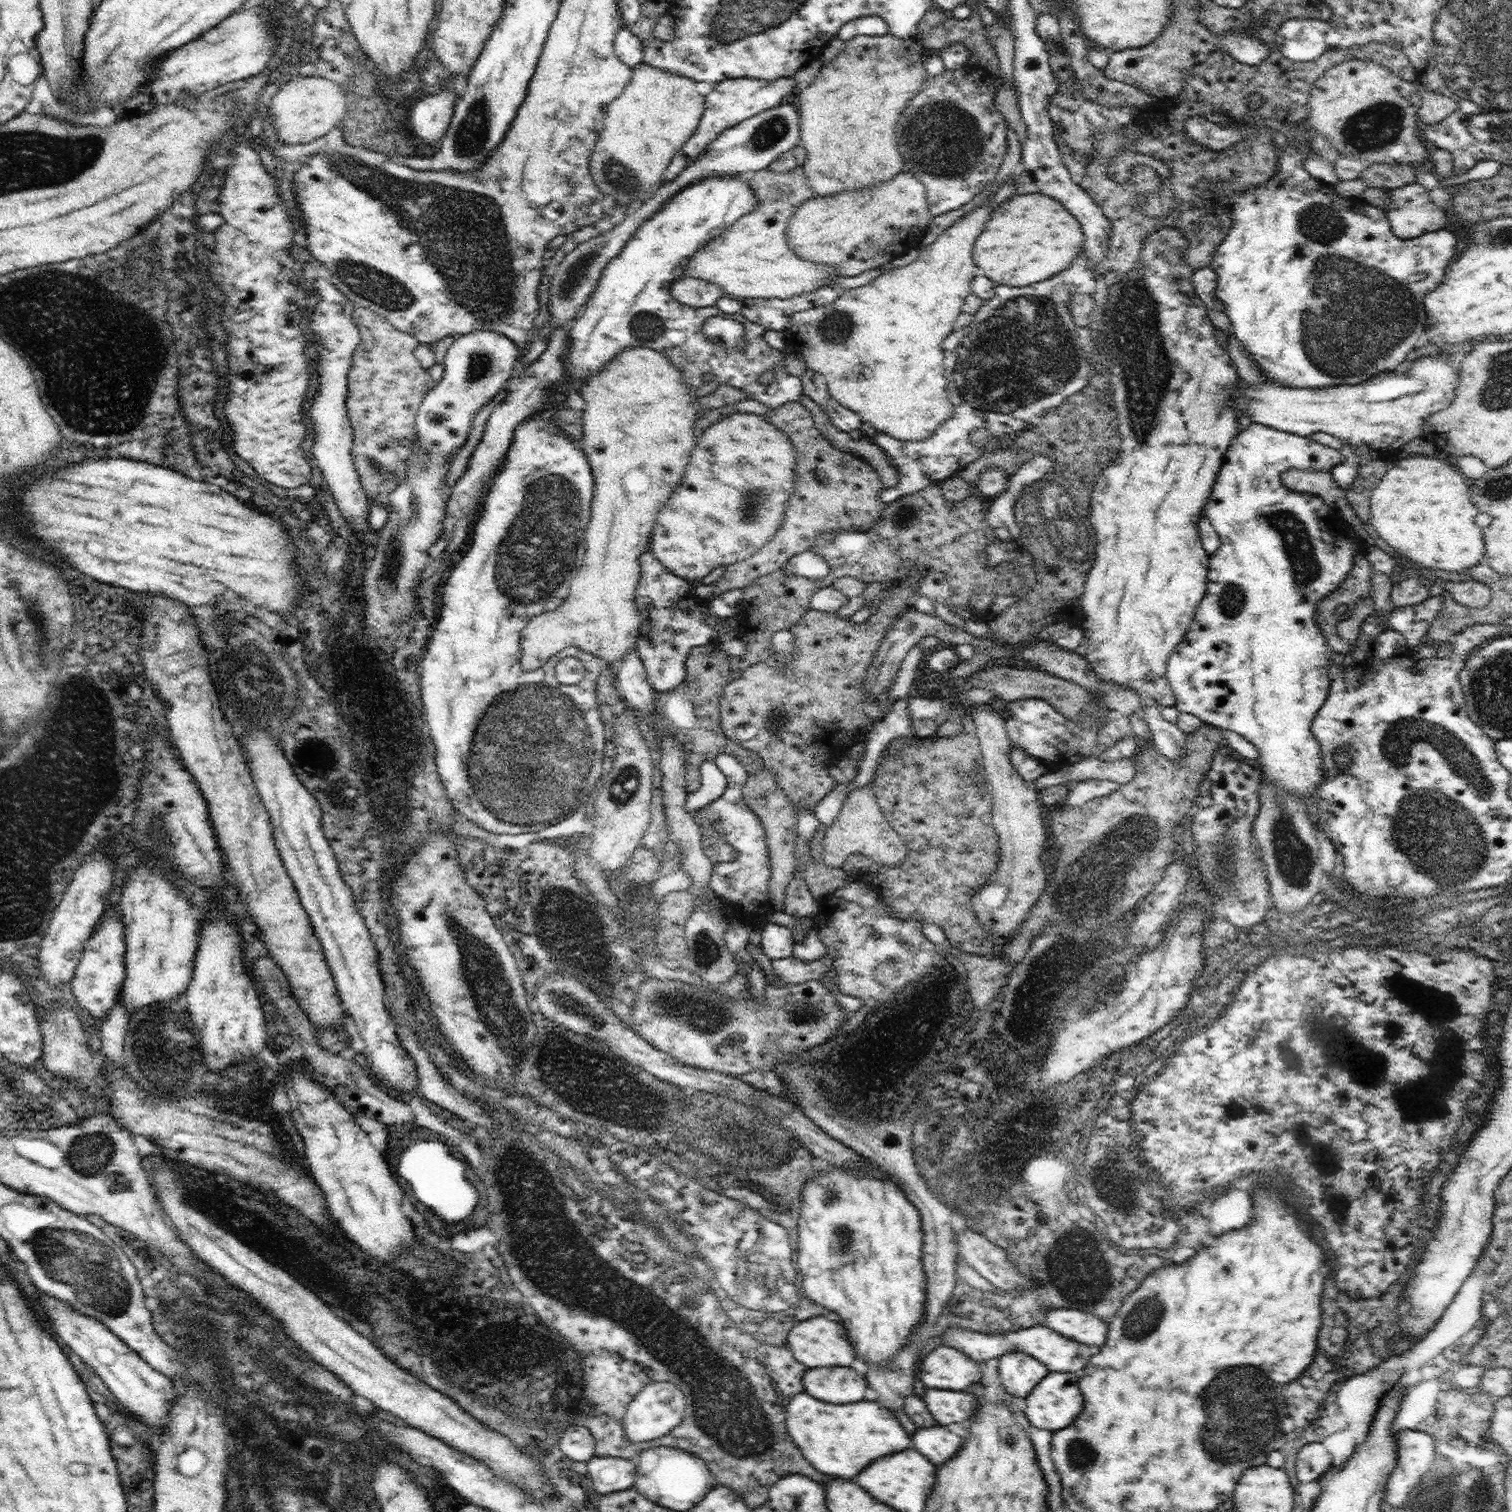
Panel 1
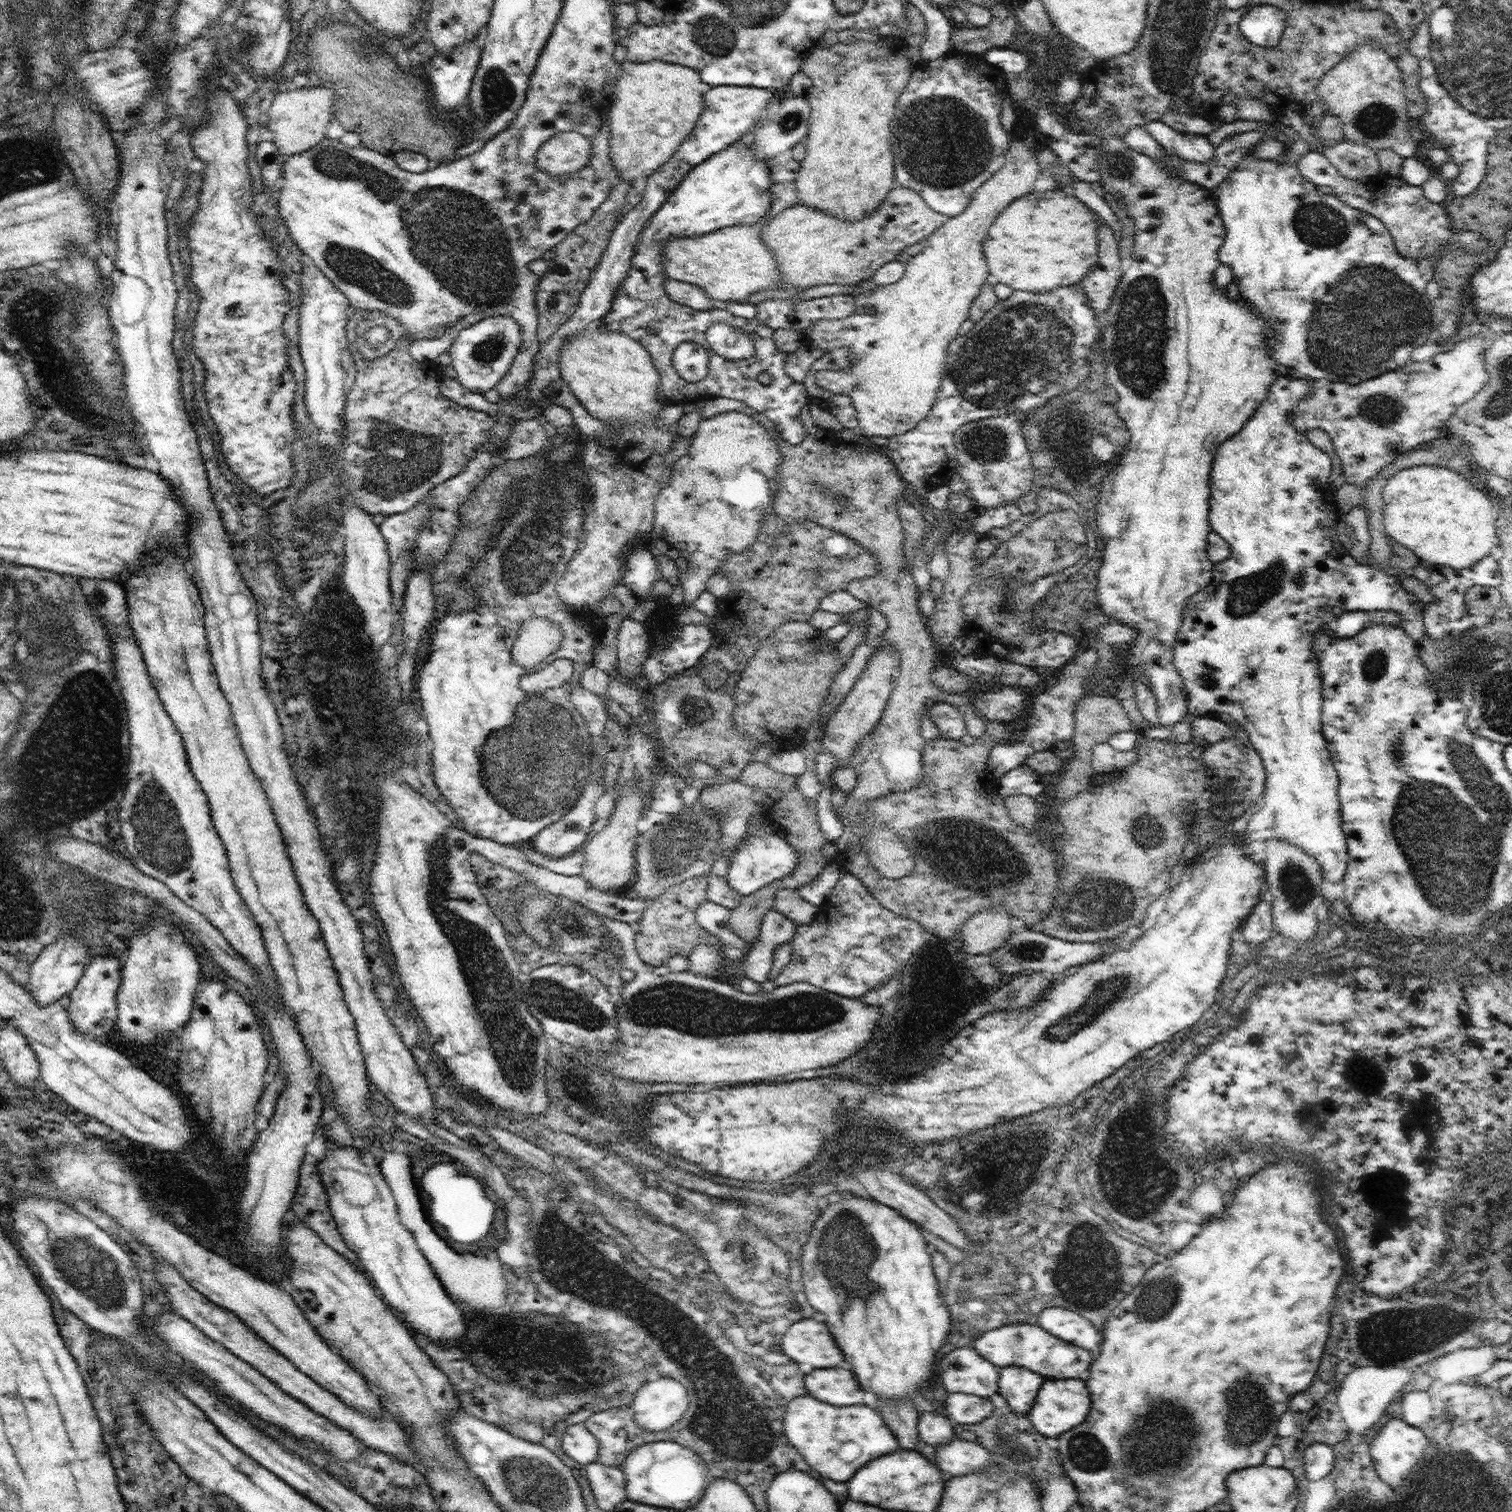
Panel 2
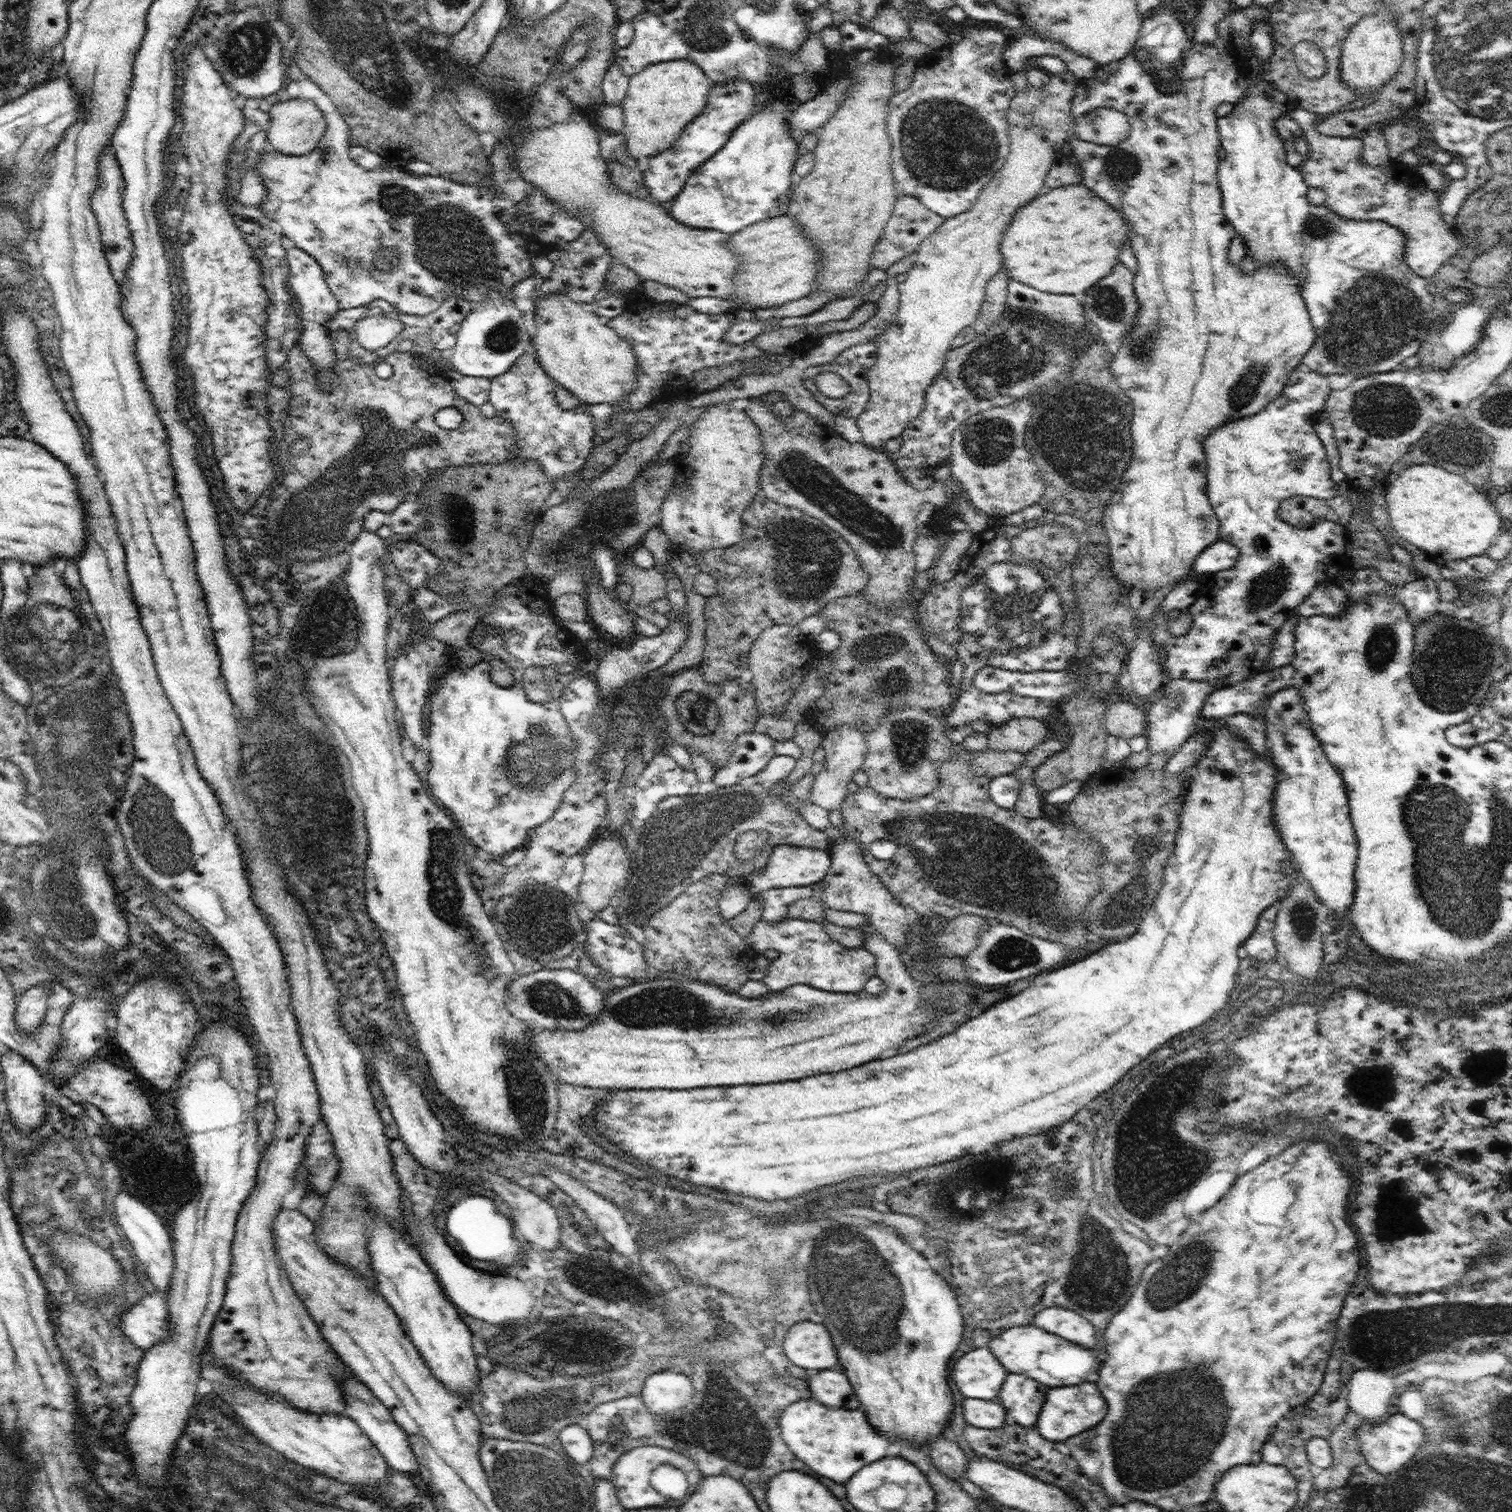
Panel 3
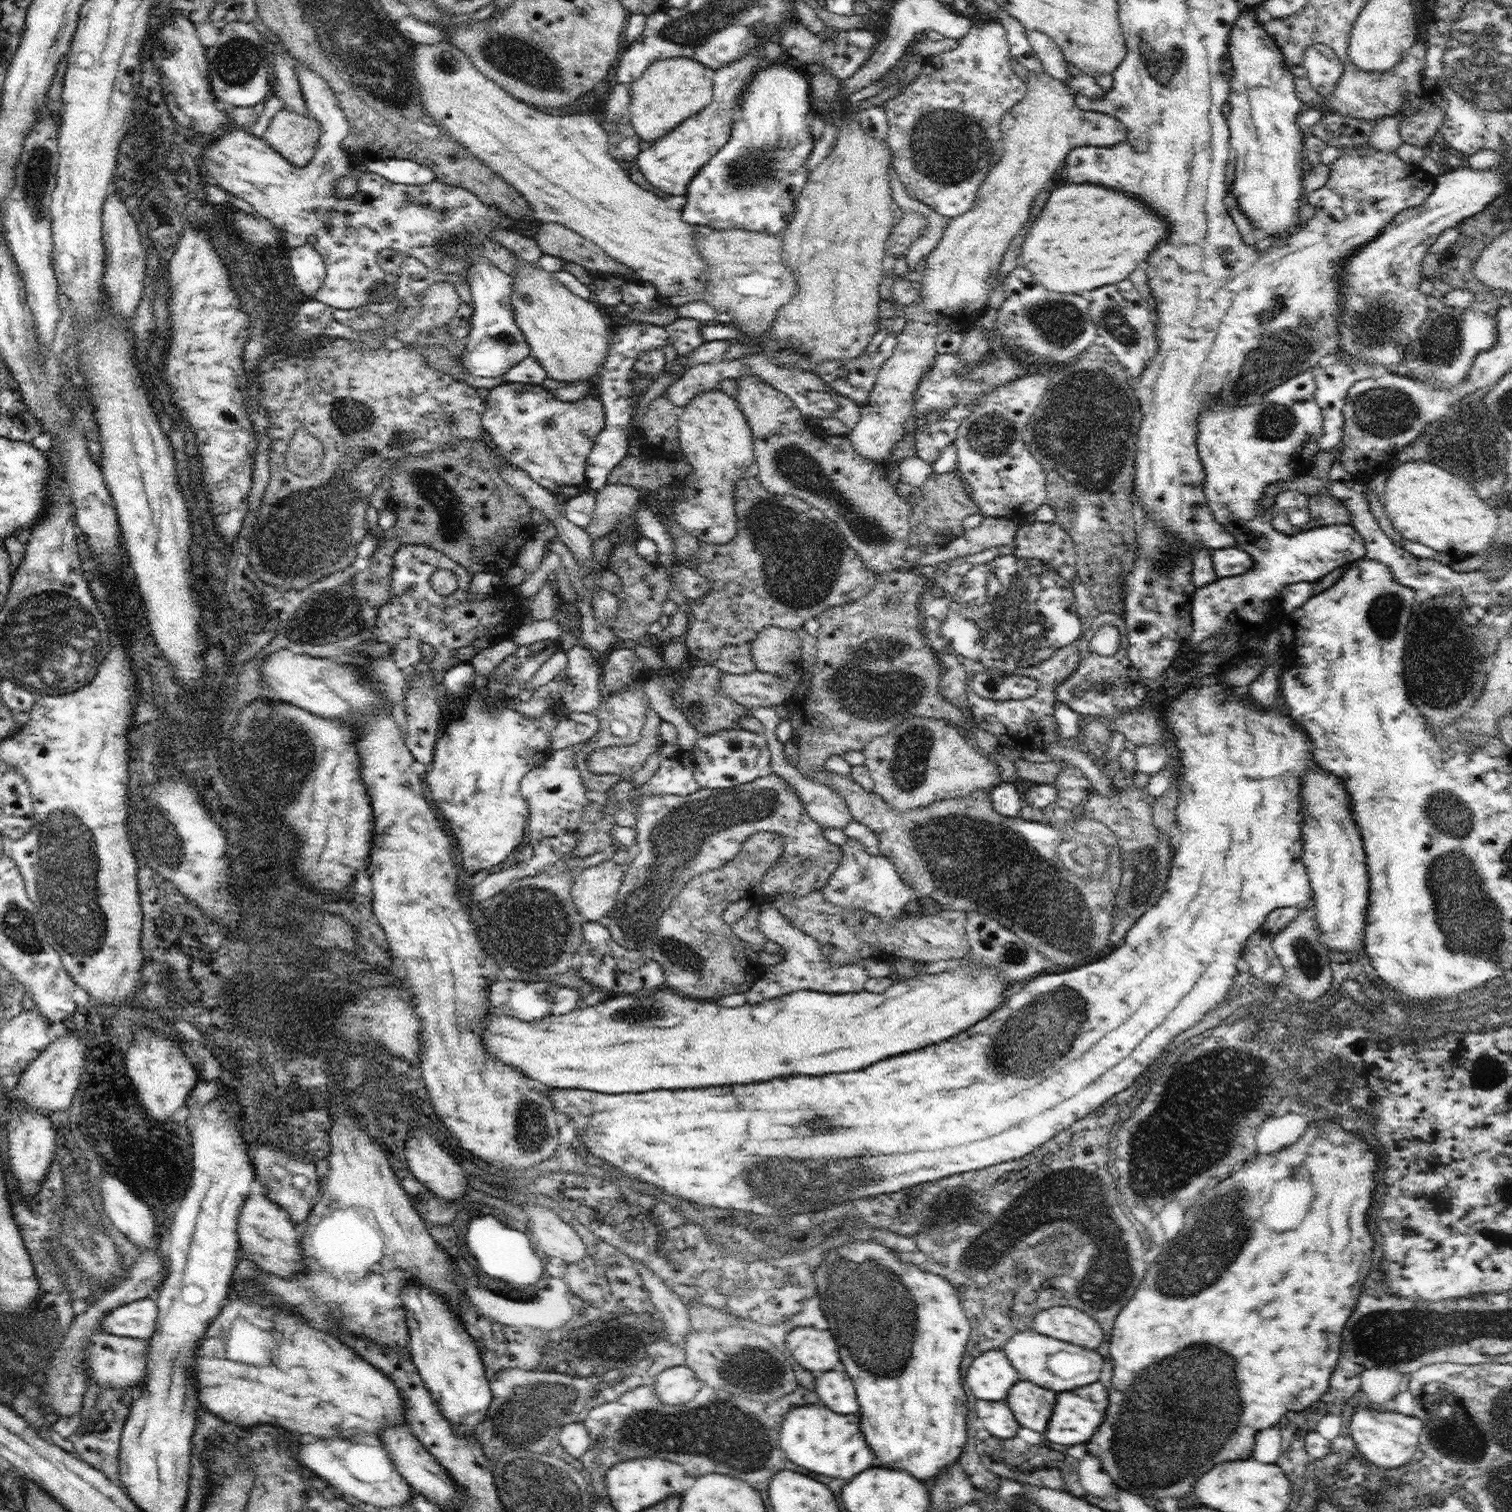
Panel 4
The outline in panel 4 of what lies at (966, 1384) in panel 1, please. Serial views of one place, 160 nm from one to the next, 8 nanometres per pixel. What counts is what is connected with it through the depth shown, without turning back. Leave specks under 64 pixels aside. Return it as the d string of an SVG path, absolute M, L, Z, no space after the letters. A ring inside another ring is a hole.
M990 1350L972 1360L966 1380L977 1399L1004 1401L1019 1378L1004 1351Z

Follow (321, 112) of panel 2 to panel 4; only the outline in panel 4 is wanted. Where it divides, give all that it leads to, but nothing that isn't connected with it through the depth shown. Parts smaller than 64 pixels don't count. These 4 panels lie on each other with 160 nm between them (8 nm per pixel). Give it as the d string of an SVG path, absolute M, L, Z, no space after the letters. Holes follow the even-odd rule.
M280 109L261 136L293 168L306 166L315 155L322 129L308 114Z

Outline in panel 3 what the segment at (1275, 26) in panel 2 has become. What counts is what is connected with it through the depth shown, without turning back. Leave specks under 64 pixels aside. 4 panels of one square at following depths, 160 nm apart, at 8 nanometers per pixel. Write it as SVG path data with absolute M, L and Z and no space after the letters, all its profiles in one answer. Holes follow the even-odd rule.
M1267 18L1259 20L1254 25L1251 31L1251 36L1249 37L1249 60L1246 61L1252 69L1247 74L1247 92L1249 92L1242 99L1241 103L1234 105L1233 111L1230 115L1219 118L1217 120L1218 130L1220 133L1221 144L1224 150L1227 152L1226 157L1221 159L1218 168L1218 179L1220 190L1222 193L1223 211L1226 218L1230 221L1230 224L1235 228L1238 236L1242 236L1247 245L1246 256L1252 256L1254 260L1260 267L1267 267L1268 265L1284 265L1287 269L1296 277L1300 279L1301 282L1301 293L1306 306L1308 307L1312 324L1317 332L1317 337L1314 346L1305 354L1302 358L1301 364L1305 364L1308 370L1312 370L1318 374L1322 375L1346 375L1354 374L1357 378L1362 378L1362 376L1370 374L1380 374L1382 372L1390 372L1400 368L1402 360L1410 358L1417 354L1422 346L1422 340L1428 336L1428 326L1430 326L1430 320L1433 317L1433 294L1426 291L1426 285L1431 281L1422 278L1419 274L1416 274L1405 261L1405 244L1406 237L1405 234L1397 229L1395 226L1388 224L1384 221L1378 220L1350 220L1349 218L1342 218L1339 214L1330 210L1325 203L1322 205L1312 205L1308 201L1308 188L1302 174L1300 174L1300 169L1298 167L1292 166L1287 161L1287 152L1285 149L1285 142L1283 138L1277 133L1275 129L1275 120L1280 118L1282 115L1291 113L1292 110L1288 107L1287 96L1276 87L1273 87L1268 81L1265 81L1261 74L1263 74L1263 62L1273 55L1273 41L1270 38L1270 32L1272 31L1272 25L1270 25Z

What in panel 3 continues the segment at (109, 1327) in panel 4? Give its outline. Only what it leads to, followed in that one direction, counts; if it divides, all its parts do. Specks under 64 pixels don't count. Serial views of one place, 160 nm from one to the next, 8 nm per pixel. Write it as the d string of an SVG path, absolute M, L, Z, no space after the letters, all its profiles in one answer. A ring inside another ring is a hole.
M146 1293L122 1316L122 1333L140 1350L166 1342L170 1334L169 1314L164 1293Z

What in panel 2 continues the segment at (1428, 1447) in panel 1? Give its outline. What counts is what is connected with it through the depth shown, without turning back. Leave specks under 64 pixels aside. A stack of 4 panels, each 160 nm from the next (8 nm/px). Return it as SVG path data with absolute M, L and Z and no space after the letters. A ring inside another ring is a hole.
M1392 1418L1381 1428L1370 1443L1369 1453L1374 1463L1375 1472L1387 1485L1397 1487L1404 1476L1410 1472L1412 1466L1427 1449L1428 1438L1423 1430L1410 1426L1404 1419Z

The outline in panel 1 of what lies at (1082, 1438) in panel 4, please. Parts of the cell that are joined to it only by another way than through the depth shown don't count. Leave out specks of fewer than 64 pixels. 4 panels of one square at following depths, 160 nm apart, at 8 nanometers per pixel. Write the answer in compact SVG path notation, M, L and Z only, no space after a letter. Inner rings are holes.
M1049 1372L1026 1396L1024 1413L1036 1428L1057 1431L1066 1428L1082 1412L1083 1394L1078 1388L1080 1374L1068 1372Z

